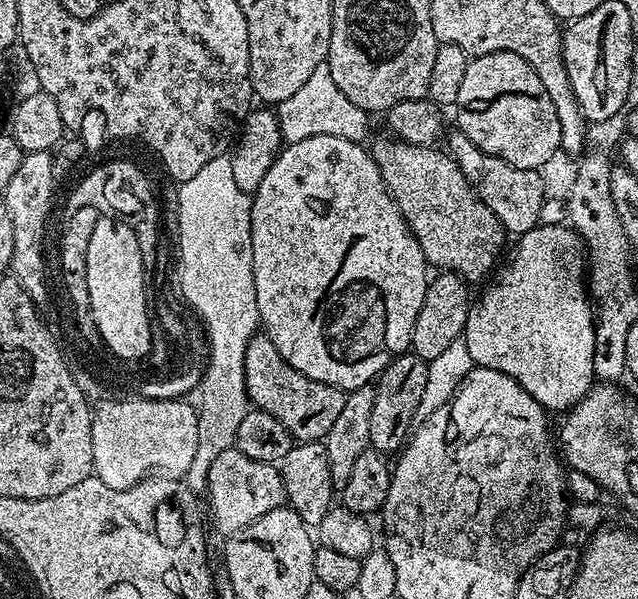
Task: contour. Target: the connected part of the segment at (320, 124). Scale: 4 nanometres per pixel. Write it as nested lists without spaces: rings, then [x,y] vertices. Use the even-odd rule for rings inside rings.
[[[329,62],[316,65],[315,72],[300,85],[300,90],[277,104],[276,114],[281,138],[286,143],[302,141],[305,137],[336,136],[363,142],[368,131],[369,114],[344,96],[332,78]]]

